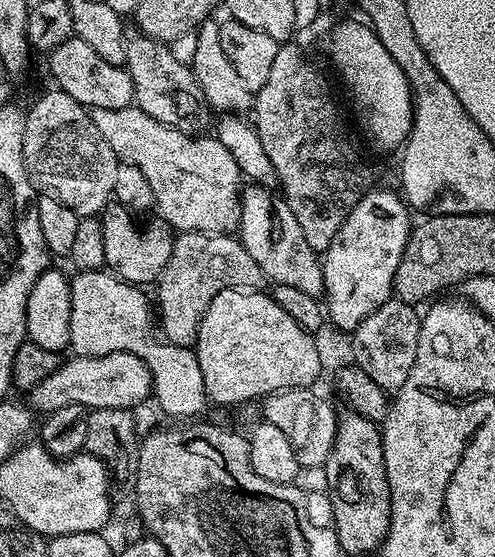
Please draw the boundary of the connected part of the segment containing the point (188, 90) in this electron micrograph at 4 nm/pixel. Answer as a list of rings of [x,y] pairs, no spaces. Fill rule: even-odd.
[[[139,30],[127,33],[124,49],[126,58],[123,67],[127,68],[134,82],[135,107],[166,126],[189,134],[199,133],[206,105],[191,67],[178,62],[178,58],[174,58],[171,47],[165,41],[155,40],[153,36],[146,36]]]

